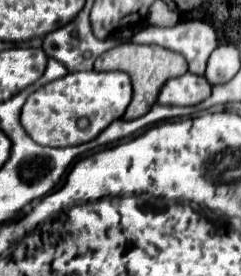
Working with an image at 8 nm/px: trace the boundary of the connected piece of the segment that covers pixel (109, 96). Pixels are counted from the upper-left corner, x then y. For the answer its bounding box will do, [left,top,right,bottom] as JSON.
[22,71,132,147]

